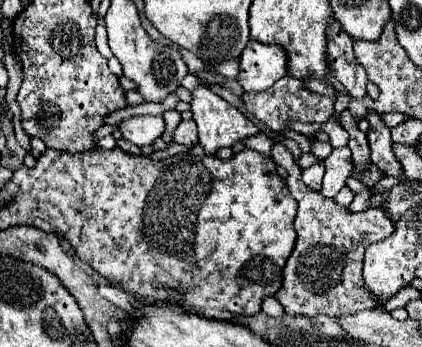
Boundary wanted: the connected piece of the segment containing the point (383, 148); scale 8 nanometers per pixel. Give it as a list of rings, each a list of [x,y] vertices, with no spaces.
[[[368,113],[366,119],[370,121],[370,131],[368,131],[368,141],[370,141],[370,161],[376,163],[386,175],[390,177],[402,177],[402,165],[396,159],[392,151],[392,139],[390,139],[390,129],[382,123],[378,113]]]

